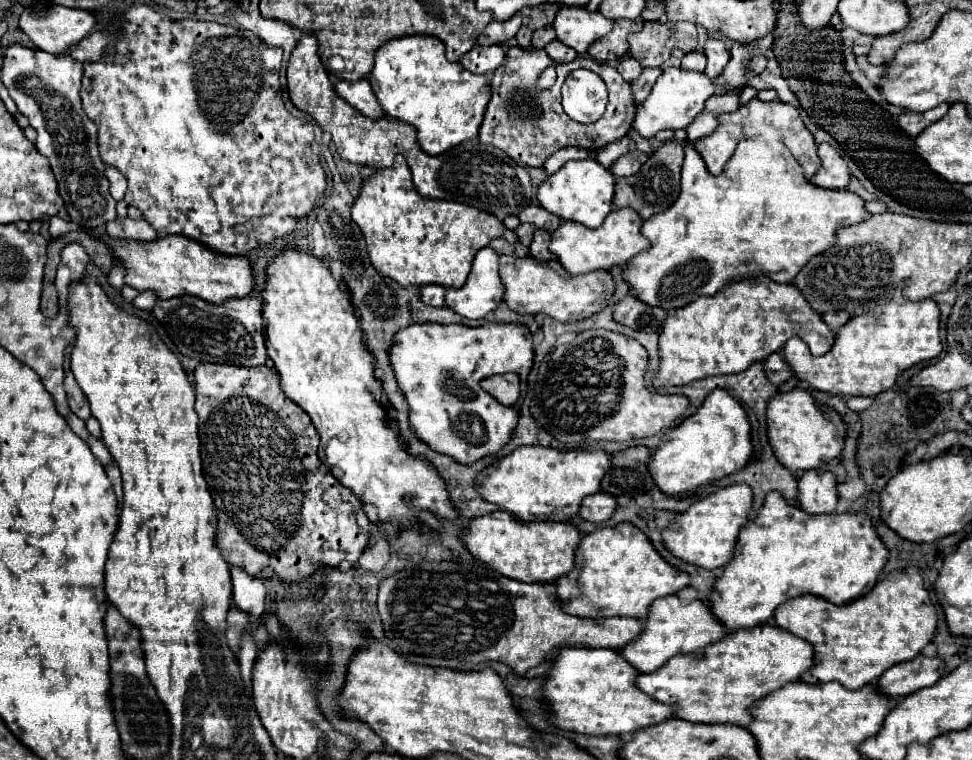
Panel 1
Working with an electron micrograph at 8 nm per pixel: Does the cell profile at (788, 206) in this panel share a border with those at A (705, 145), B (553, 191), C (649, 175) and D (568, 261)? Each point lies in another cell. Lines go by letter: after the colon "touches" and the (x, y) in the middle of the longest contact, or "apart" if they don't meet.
A: touches (736, 147)
B: apart
C: touches (680, 188)
D: touches (642, 233)

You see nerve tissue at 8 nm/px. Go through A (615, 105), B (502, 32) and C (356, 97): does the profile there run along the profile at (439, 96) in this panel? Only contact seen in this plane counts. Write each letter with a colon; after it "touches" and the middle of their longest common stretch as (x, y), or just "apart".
A: touches (491, 91)
B: touches (490, 45)
C: touches (376, 97)

